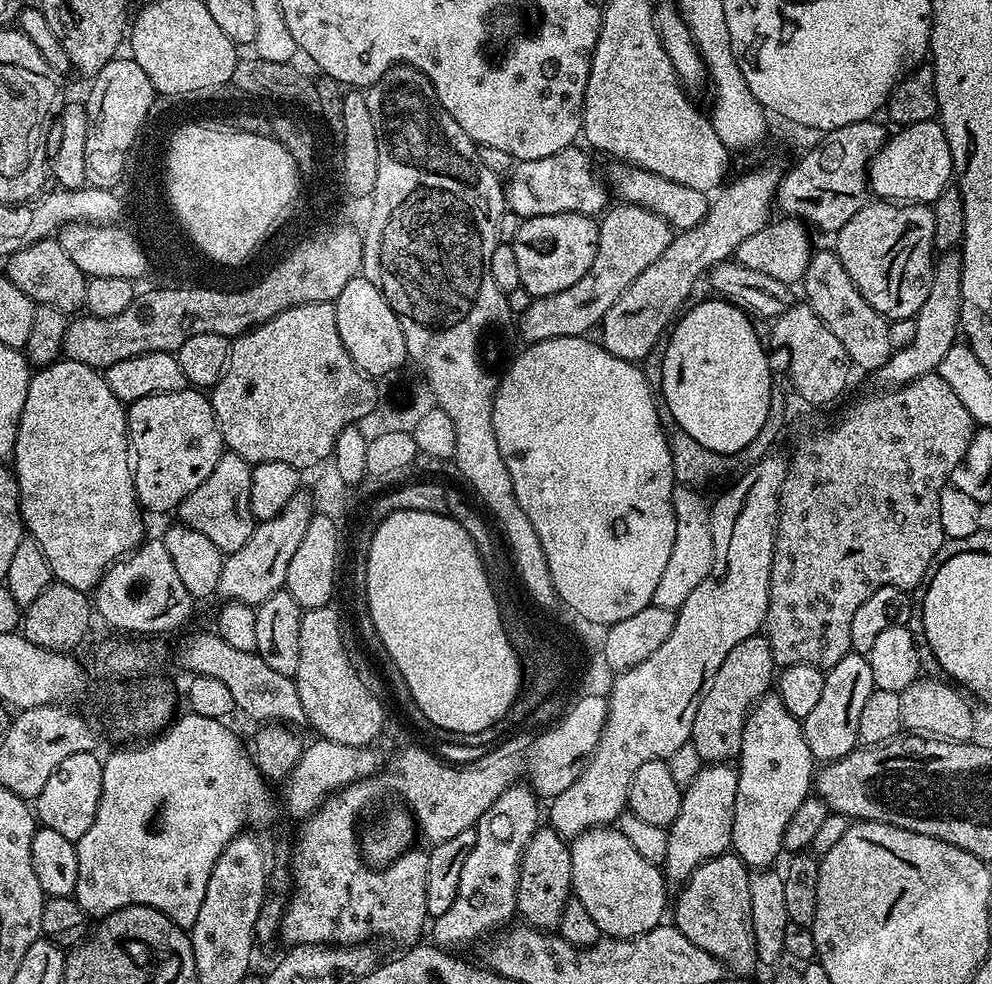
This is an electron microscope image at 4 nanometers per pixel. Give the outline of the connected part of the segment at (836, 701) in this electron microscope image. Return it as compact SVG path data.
M849 650L842 658L842 662L838 662L833 668L824 672L822 695L815 704L814 710L810 710L810 714L806 714L806 718L802 721L806 746L810 746L813 761L831 762L850 754L857 748L858 722L862 719L862 706L866 706L866 698L870 698L870 694L875 687L869 657L859 652Z

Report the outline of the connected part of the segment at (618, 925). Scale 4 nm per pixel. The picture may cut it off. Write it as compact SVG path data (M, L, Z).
M605 826L591 828L575 837L570 844L572 850L572 890L575 899L586 906L586 914L594 918L598 930L608 938L635 940L636 937L654 930L665 919L664 907L669 907L670 896L664 889L666 877L659 867L638 855L638 850L630 846L629 840L620 833L619 827Z

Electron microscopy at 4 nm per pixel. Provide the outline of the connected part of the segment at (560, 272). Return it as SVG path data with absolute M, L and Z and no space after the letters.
M546 214L529 216L519 221L516 237L510 240L514 255L518 257L520 287L535 298L546 294L558 294L566 286L574 286L582 274L590 270L594 254L598 250L600 225L593 217L582 214Z

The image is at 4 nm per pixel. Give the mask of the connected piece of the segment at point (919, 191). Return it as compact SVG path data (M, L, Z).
M935 119L906 124L893 131L868 167L871 191L884 202L931 206L953 180L950 142L946 142L944 127Z

